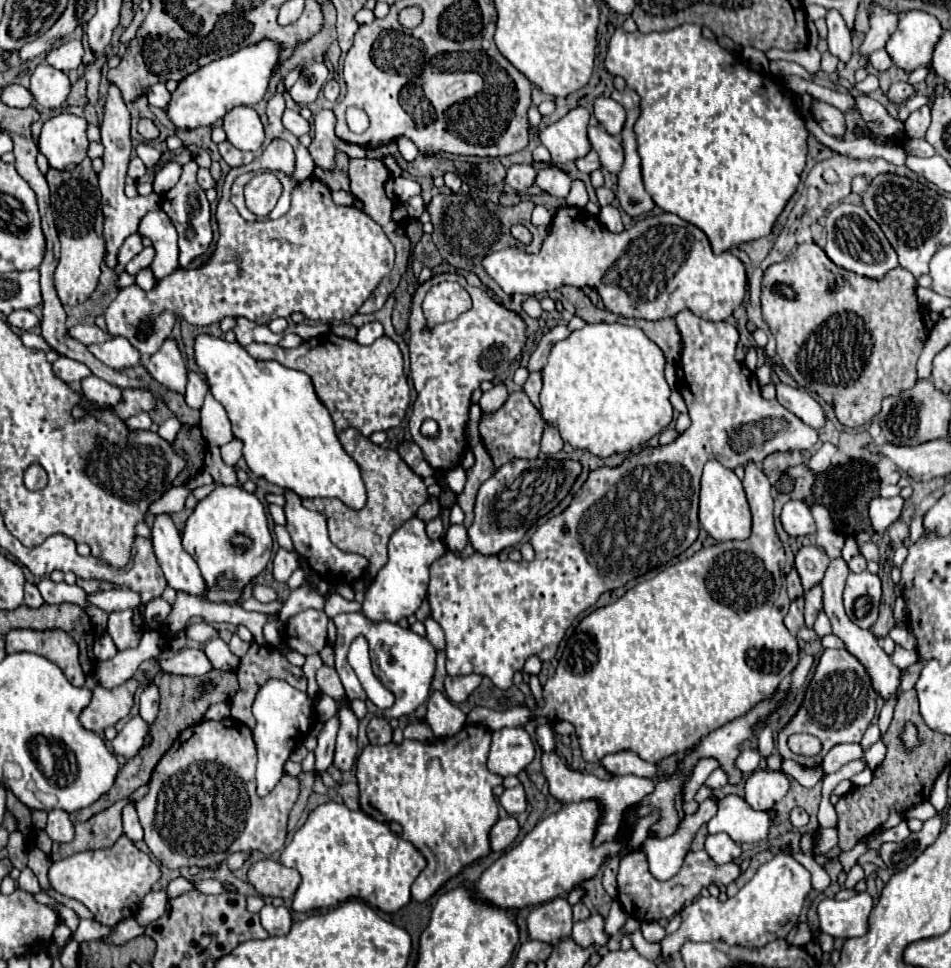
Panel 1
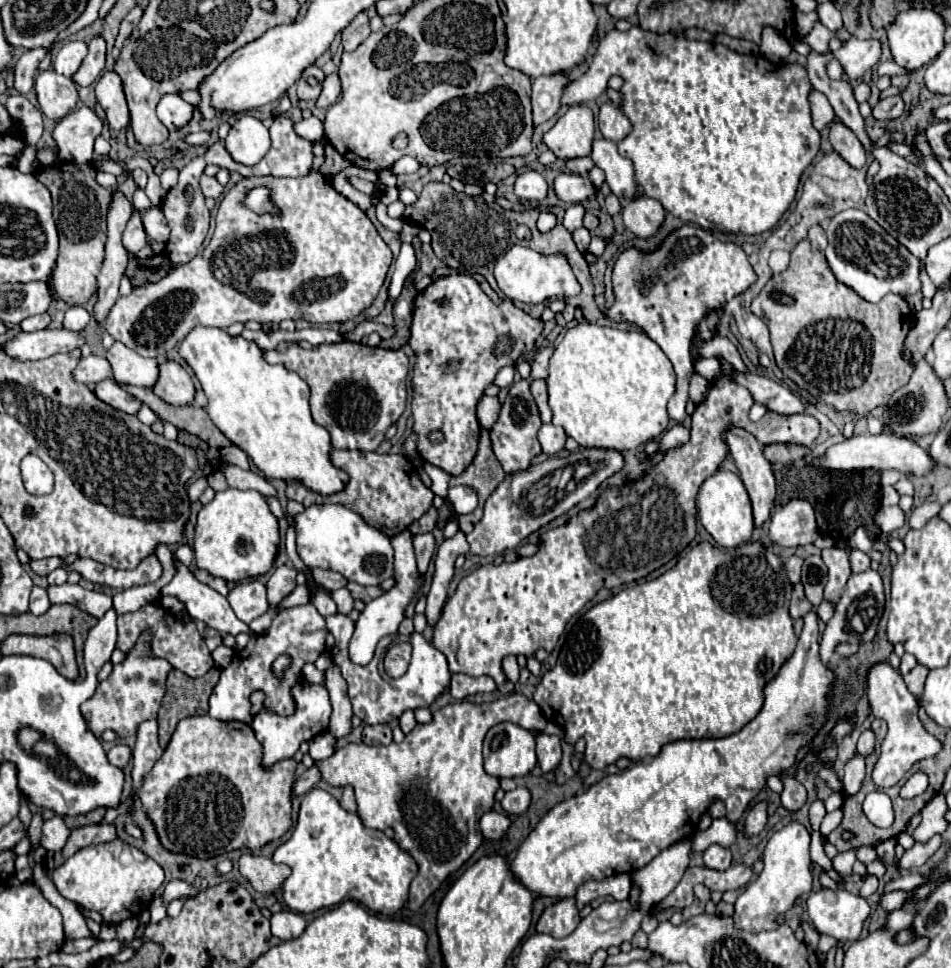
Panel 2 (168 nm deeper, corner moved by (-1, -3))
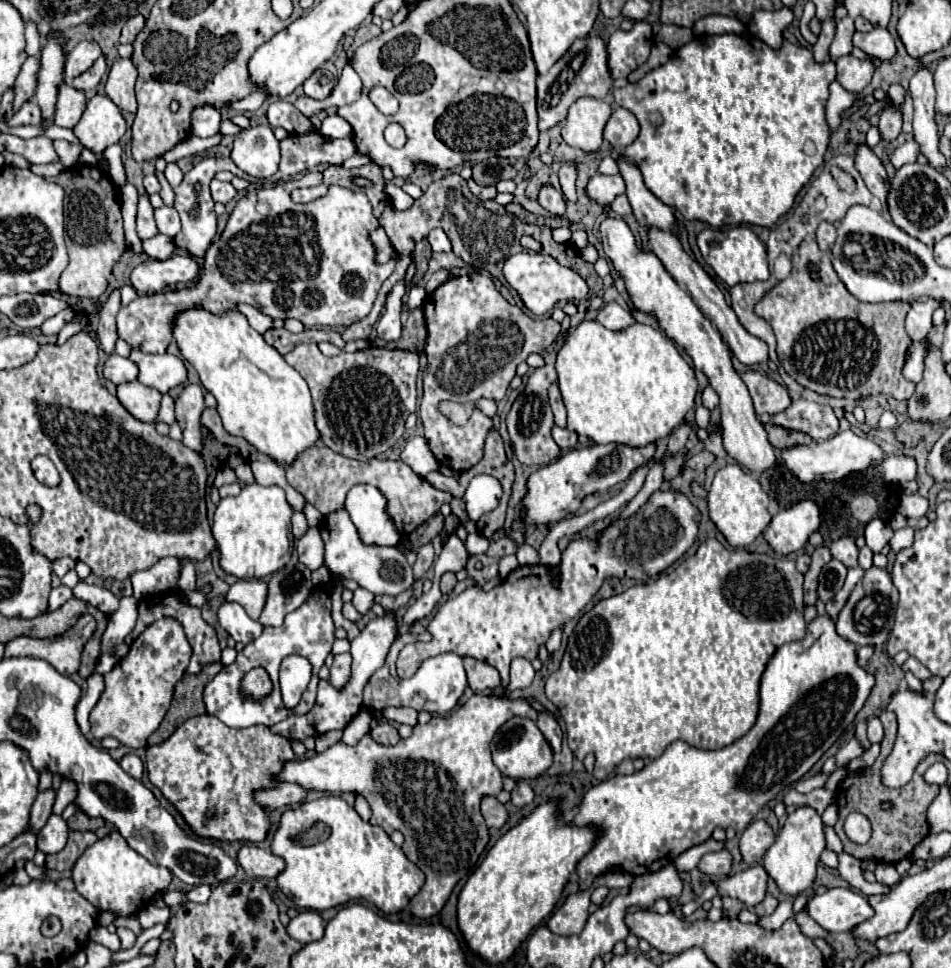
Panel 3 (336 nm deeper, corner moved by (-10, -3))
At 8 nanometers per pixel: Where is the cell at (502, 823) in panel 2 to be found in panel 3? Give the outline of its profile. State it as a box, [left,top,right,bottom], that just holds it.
[480,796,508,828]

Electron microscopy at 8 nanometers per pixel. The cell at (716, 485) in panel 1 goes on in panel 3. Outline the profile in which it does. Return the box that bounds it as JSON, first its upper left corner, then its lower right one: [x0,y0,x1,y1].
[708,464,772,548]

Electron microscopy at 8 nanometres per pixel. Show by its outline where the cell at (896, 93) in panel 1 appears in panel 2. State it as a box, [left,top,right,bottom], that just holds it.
[873,96,905,120]

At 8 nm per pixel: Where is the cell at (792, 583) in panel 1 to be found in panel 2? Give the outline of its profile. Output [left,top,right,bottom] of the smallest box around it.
[785,556,803,586]

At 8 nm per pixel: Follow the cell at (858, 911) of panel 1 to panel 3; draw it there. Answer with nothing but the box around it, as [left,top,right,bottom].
[806,888,874,932]

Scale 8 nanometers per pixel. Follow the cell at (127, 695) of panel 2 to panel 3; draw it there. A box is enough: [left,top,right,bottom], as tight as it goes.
[90,618,192,748]

